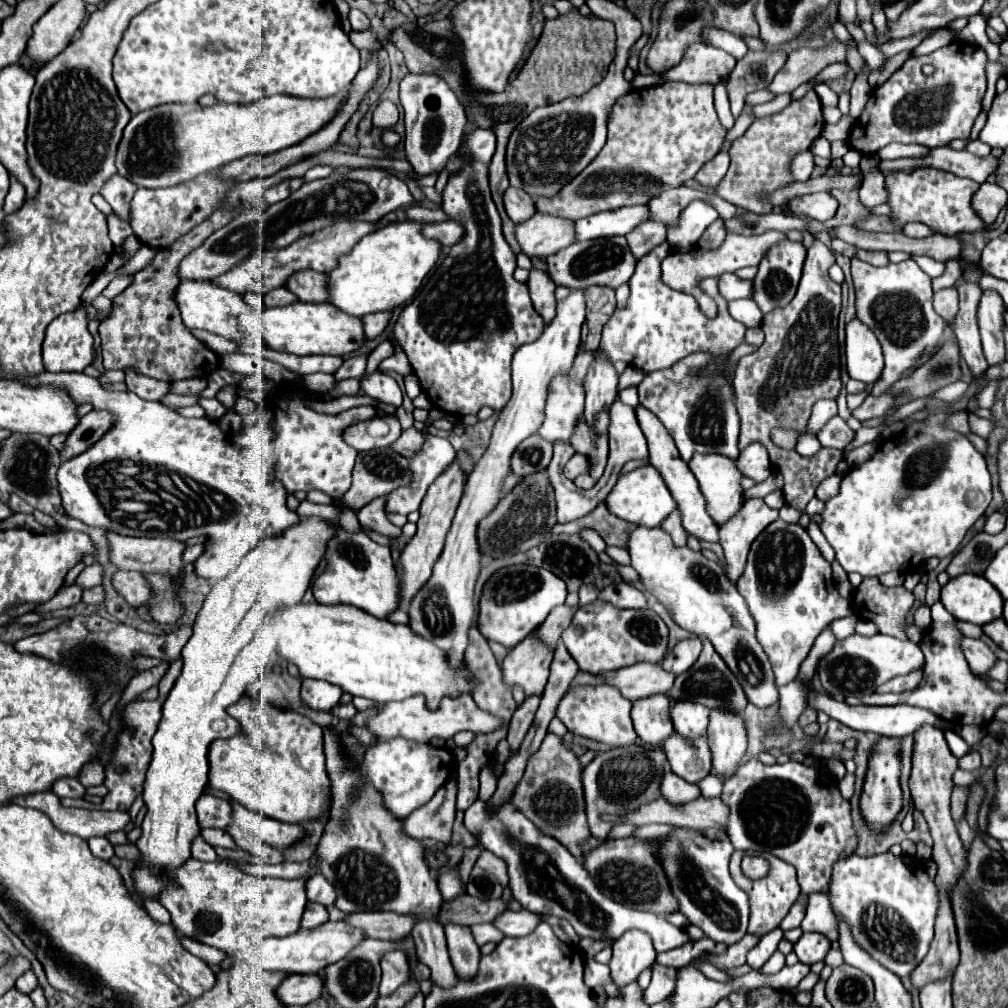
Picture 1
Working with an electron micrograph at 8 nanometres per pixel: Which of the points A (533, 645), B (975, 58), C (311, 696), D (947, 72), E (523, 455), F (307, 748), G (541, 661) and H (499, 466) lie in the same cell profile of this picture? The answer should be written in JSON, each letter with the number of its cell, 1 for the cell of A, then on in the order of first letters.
{"A":1,"B":2,"C":3,"D":2,"E":4,"F":5,"G":1,"H":6}

